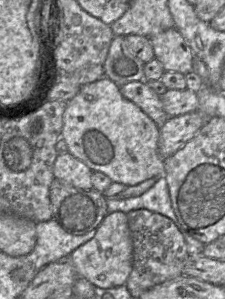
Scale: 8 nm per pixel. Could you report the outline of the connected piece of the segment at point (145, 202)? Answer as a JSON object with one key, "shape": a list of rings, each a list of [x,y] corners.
{"shape":[[[164,175],[128,187],[113,182],[102,194],[107,198],[108,213],[119,211],[127,214],[133,210],[146,209],[169,218],[183,236],[188,254],[202,254],[204,244],[189,235],[174,213]]]}

